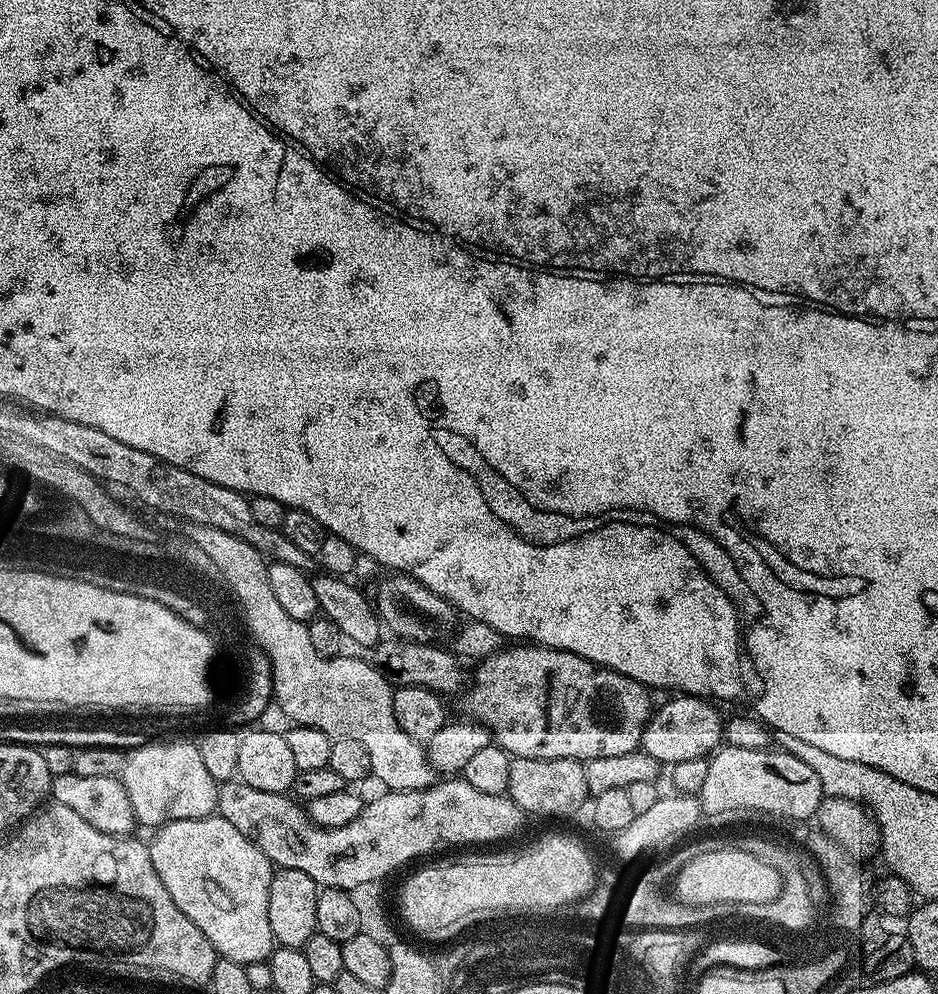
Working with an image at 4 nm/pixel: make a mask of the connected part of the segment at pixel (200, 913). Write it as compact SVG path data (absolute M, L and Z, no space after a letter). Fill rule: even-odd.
M219 814L162 824L151 835L148 853L154 870L158 870L158 878L162 878L162 886L170 890L174 906L178 906L178 910L182 910L182 914L186 914L186 918L190 918L190 922L194 922L194 926L206 934L217 957L243 965L267 961L274 951L268 913L268 887L274 865L266 858L266 854L262 854L260 847L238 834L238 830L234 830L234 826L230 826L230 822L226 822Z

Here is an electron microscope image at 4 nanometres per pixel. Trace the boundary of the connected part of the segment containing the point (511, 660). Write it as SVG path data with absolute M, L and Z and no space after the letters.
M520 642L515 645L517 648L505 646L500 651L481 659L475 666L476 673L470 676L473 680L472 689L468 692L468 712L477 724L484 725L492 733L492 739L497 748L503 748L509 756L515 758L542 758L543 760L555 760L556 758L570 758L587 762L594 758L614 758L614 754L630 754L641 747L644 738L644 727L648 725L648 720L654 711L653 697L645 685L640 684L634 678L624 676L621 672L615 672L612 668L602 668L592 664L588 660L583 660L578 654L563 652L557 648L546 648L543 644L531 642Z

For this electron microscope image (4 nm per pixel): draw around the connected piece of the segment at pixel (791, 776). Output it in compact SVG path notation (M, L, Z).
M721 747L708 760L709 770L698 799L701 809L712 816L724 816L727 812L765 812L768 816L781 816L788 822L810 818L820 806L825 794L818 774L794 758L794 754L779 750L738 750Z

